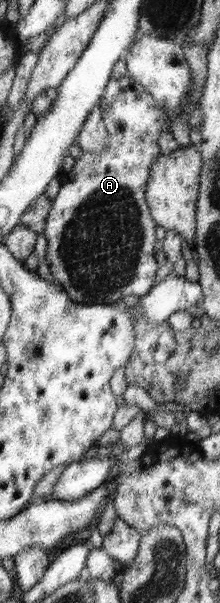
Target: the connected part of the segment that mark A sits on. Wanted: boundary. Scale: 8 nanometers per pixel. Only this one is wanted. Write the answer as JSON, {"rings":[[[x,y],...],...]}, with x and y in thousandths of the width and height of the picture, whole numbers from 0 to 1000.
{"rings":[[[586,124],[514,129],[495,134],[450,177],[459,179],[464,196],[491,217],[491,239],[455,254],[377,250],[368,260],[341,269],[332,279],[323,279],[323,284],[273,290],[273,299],[282,300],[277,312],[250,325],[250,330],[241,330],[245,338],[232,342],[223,363],[209,365],[200,385],[214,398],[205,426],[250,466],[336,494],[341,501],[373,501],[386,506],[514,506],[532,502],[541,496],[577,489],[668,489],[682,479],[700,476],[705,449],[727,443],[727,439],[714,439],[714,433],[705,433],[705,403],[714,403],[714,396],[705,396],[705,380],[714,380],[718,368],[700,365],[700,358],[682,353],[682,343],[668,340],[664,308],[668,302],[677,302],[686,275],[727,257],[723,244],[714,244],[723,221],[732,221],[732,214],[773,207],[764,194],[750,194],[755,182],[741,181],[741,176],[718,167],[705,167],[700,159],[655,141],[641,141]]]}

